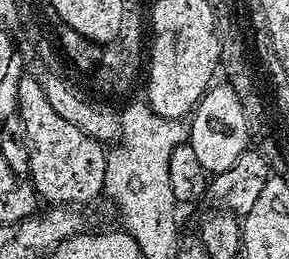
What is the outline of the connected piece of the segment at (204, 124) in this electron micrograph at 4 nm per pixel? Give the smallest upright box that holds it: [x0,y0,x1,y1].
[189,84,249,175]

